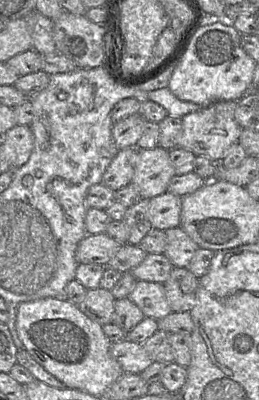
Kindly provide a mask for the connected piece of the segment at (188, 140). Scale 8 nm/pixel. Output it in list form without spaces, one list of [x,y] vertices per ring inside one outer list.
[[[220,101],[202,106],[200,110],[183,116],[177,147],[187,149],[196,156],[205,156],[215,163],[220,163],[230,148],[238,142],[242,130],[235,119],[236,104],[237,101]]]

